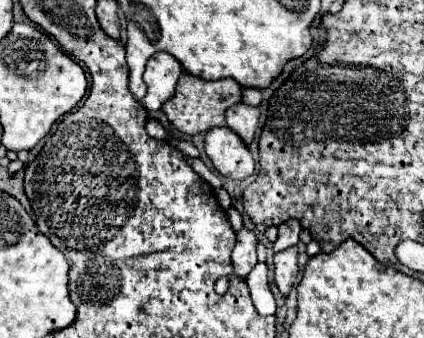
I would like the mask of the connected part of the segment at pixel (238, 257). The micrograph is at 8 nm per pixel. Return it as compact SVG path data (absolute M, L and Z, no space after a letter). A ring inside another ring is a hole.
M241 228L237 232L237 244L233 248L233 274L241 280L247 280L247 274L257 264L257 252L255 252L257 238L247 228Z

